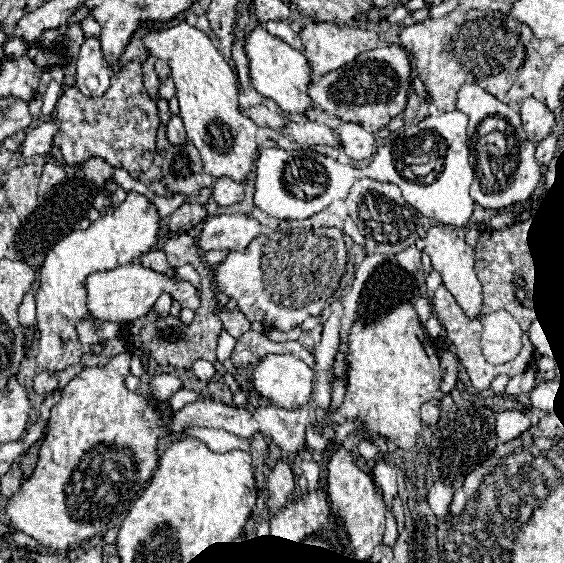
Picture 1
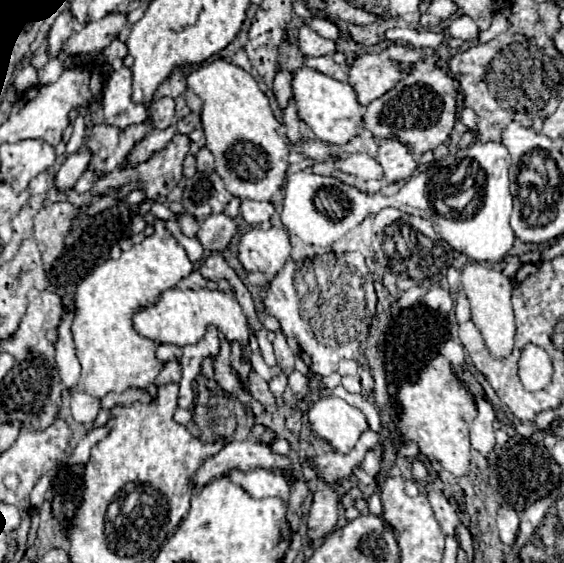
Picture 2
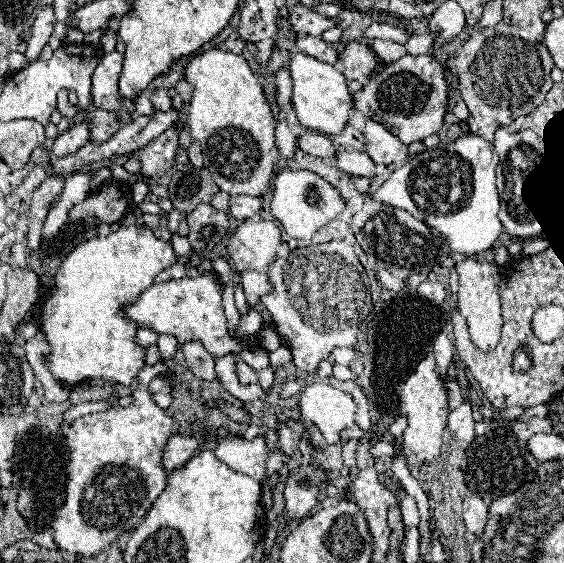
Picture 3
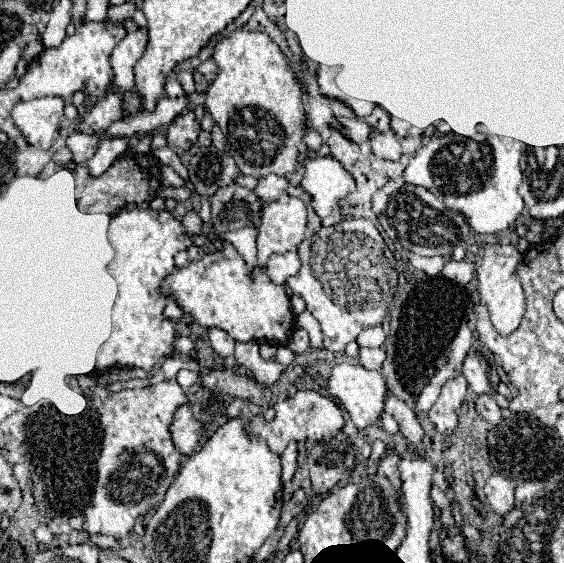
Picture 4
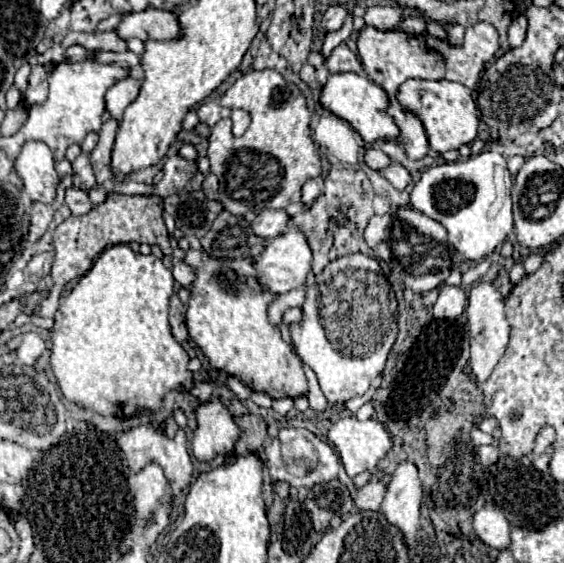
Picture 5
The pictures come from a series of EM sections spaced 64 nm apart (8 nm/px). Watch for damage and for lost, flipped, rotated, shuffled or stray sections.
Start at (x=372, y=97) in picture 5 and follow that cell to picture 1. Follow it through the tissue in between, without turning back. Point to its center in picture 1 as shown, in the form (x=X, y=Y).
(x=279, y=72)

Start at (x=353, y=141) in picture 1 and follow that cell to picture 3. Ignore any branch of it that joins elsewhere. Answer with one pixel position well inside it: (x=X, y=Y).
(x=384, y=147)

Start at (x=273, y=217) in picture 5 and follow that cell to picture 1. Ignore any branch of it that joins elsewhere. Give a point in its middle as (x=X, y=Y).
(x=226, y=192)

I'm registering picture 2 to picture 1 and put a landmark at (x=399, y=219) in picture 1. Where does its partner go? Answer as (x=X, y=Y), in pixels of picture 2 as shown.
(x=428, y=253)

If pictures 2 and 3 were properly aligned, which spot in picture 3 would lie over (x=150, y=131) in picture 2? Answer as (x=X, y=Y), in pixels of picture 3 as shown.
(x=140, y=116)

